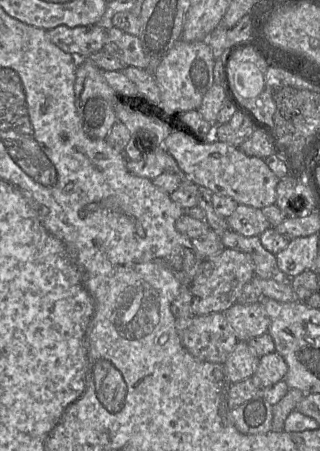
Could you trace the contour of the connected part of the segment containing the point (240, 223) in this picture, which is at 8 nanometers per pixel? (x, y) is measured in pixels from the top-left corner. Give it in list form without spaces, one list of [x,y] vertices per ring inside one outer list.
[[[242,204],[237,205],[226,221],[229,230],[246,237],[259,236],[271,227],[261,209]]]

